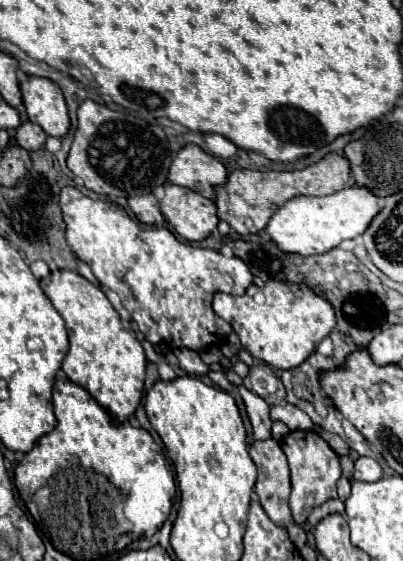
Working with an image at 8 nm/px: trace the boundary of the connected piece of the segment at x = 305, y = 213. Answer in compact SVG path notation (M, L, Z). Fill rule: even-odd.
M348 186L330 196L296 196L288 200L268 222L266 230L280 250L312 256L336 248L340 242L356 238L368 230L372 218L380 212L380 198L364 186Z

